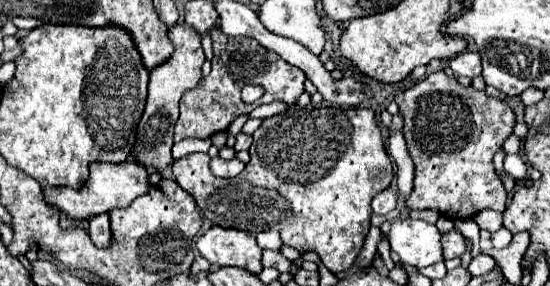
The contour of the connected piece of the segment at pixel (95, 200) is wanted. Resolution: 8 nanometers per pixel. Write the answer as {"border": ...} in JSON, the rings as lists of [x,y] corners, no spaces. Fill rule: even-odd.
{"border":[[[92,163],[90,165],[90,177],[86,185],[76,191],[70,187],[52,187],[44,189],[46,201],[56,205],[60,211],[64,211],[72,219],[90,219],[102,213],[108,213],[112,209],[122,209],[126,207],[132,199],[146,195],[150,189],[148,183],[148,171],[140,163]]]}

